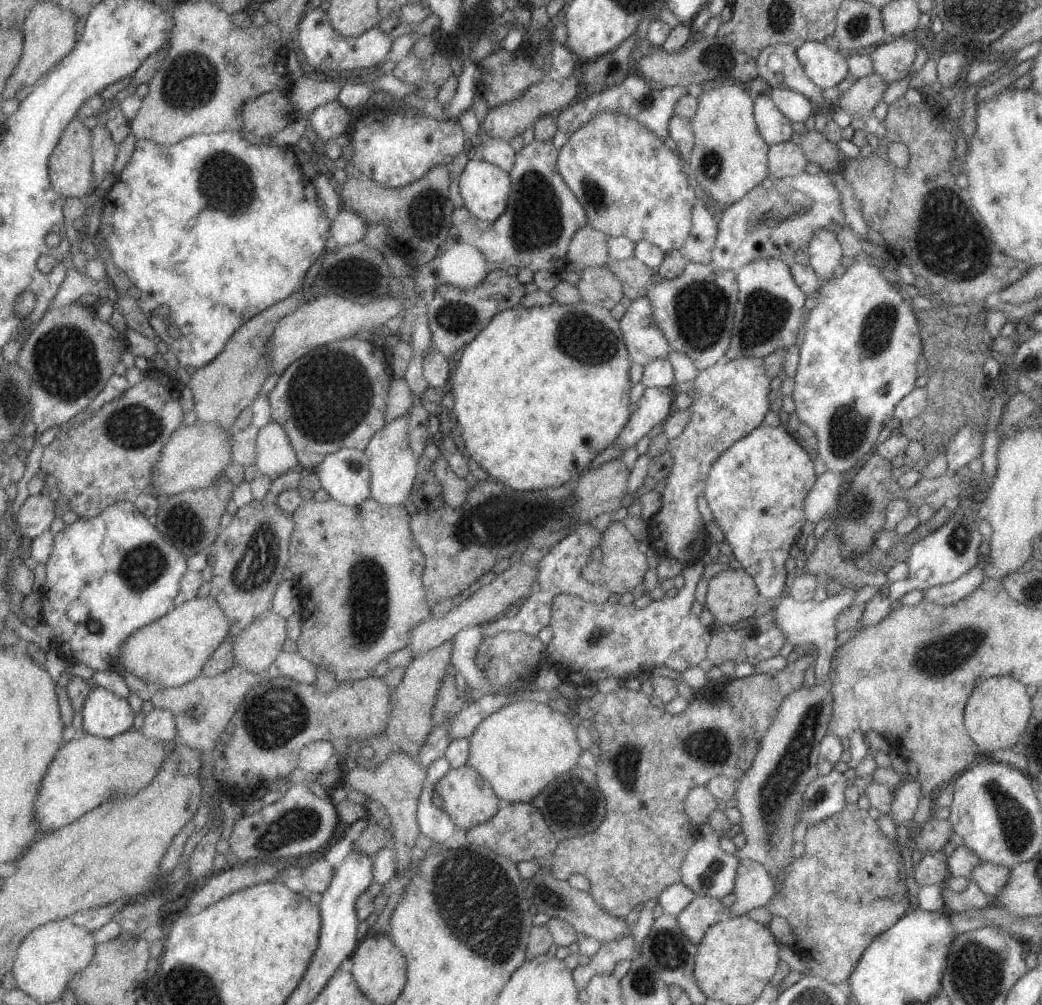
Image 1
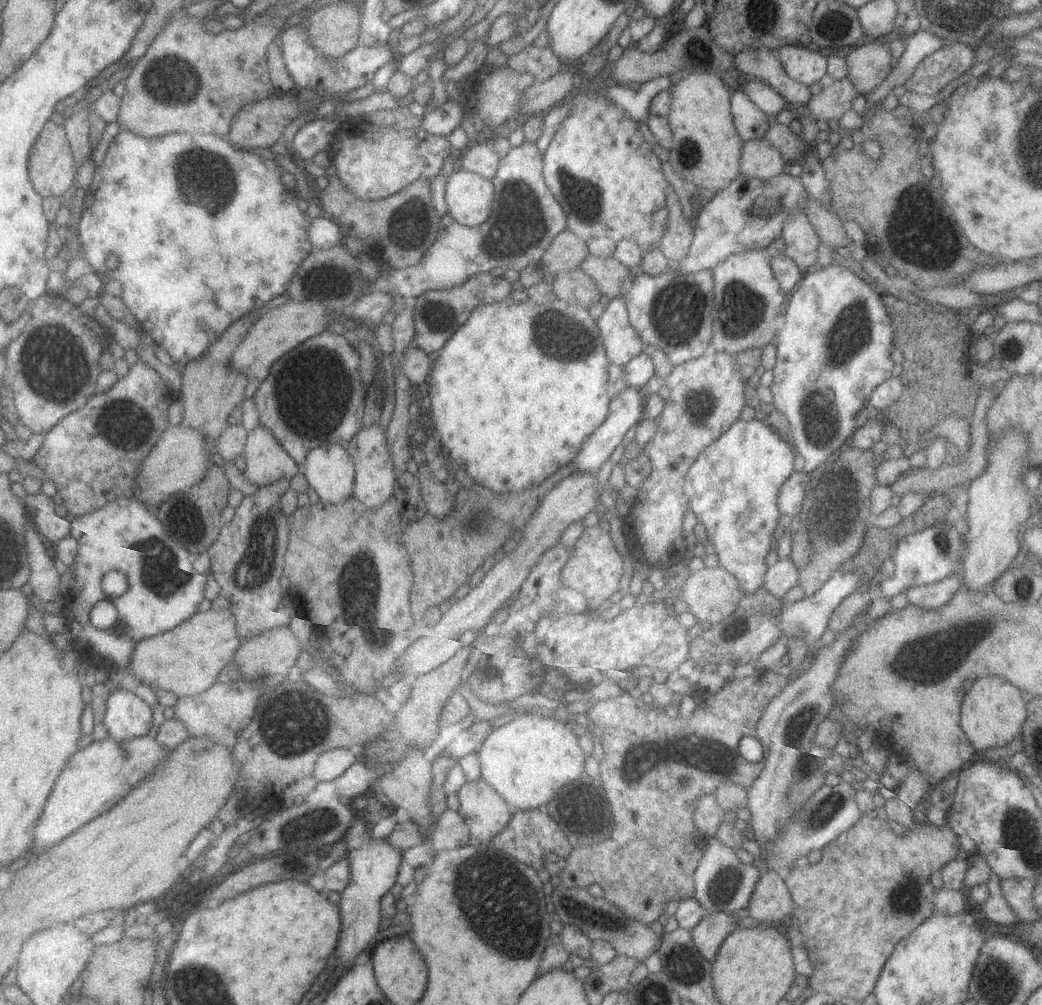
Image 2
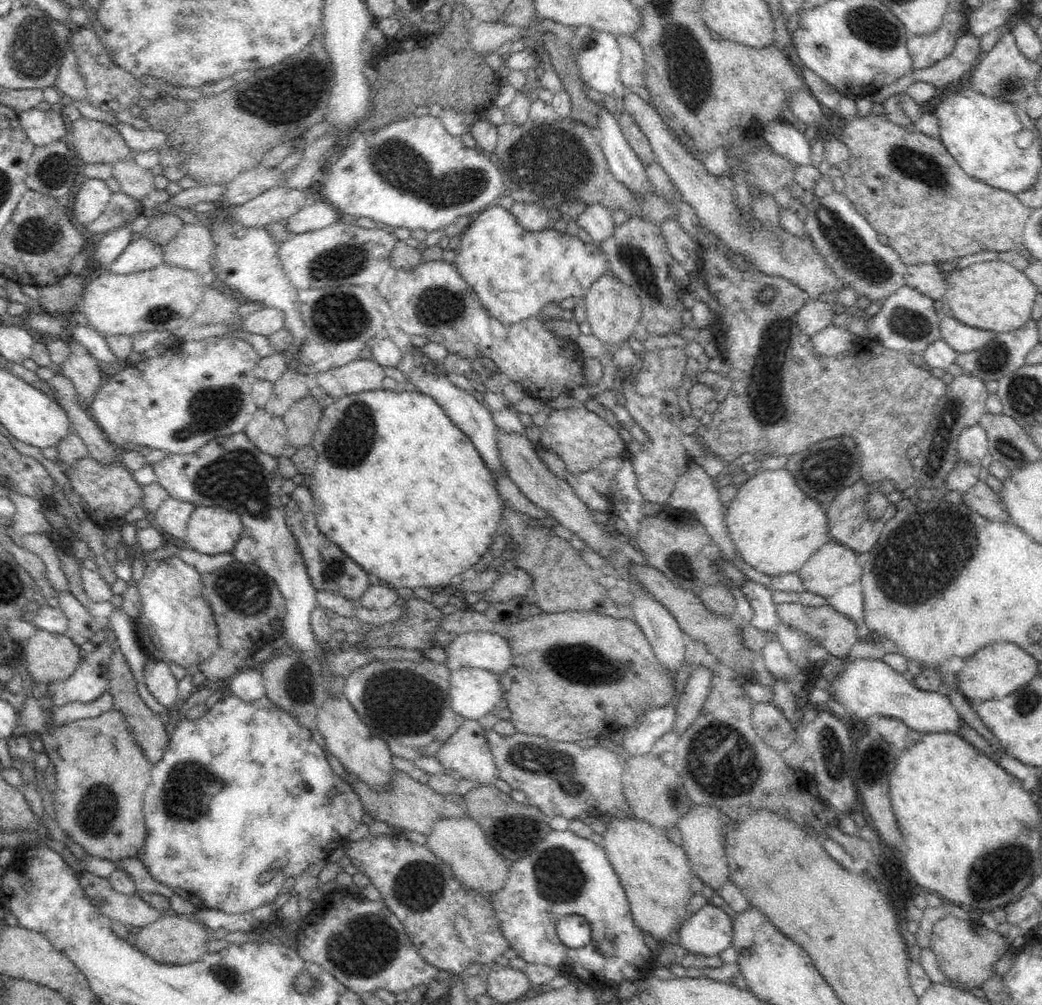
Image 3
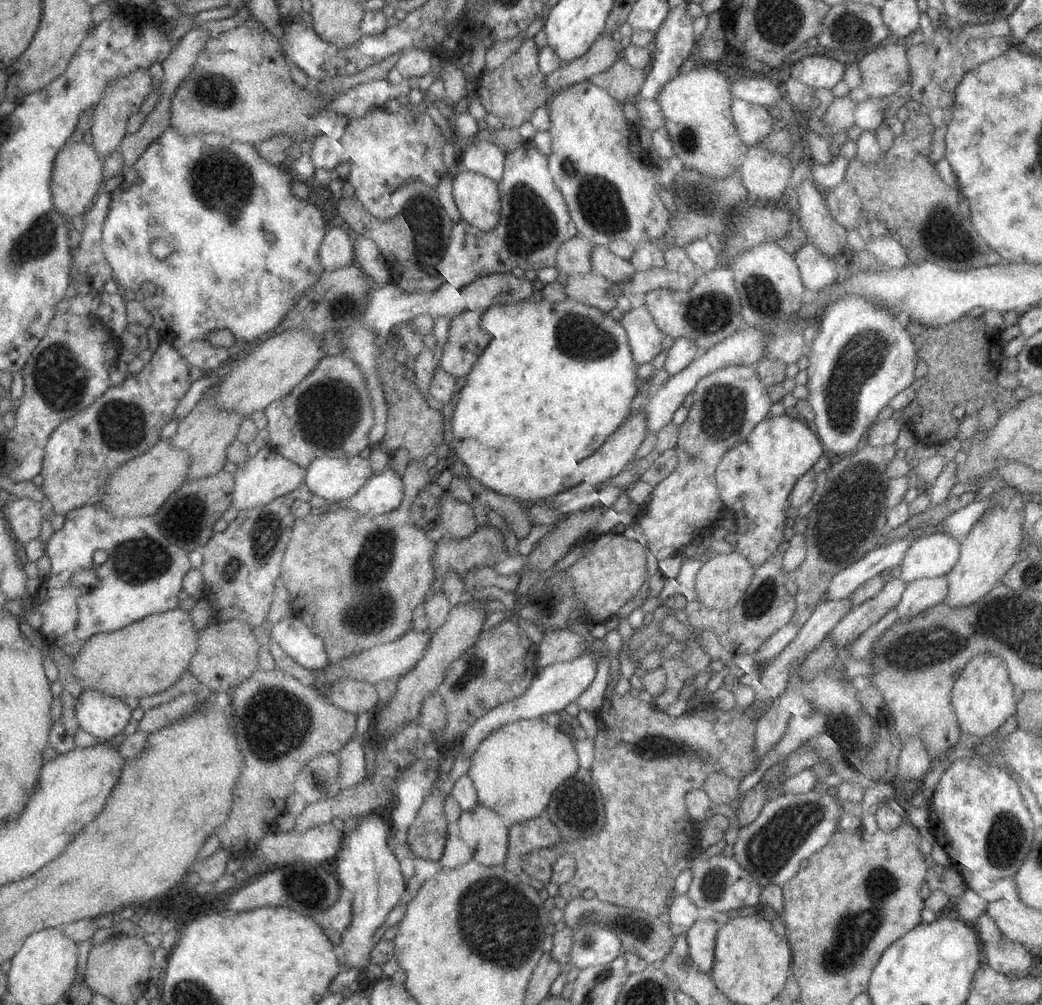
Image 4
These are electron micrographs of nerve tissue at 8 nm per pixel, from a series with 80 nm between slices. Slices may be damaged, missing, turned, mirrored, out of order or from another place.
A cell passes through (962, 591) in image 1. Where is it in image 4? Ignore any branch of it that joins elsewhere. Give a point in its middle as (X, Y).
(919, 596)

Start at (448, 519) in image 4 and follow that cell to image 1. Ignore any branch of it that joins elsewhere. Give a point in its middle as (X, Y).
(454, 489)

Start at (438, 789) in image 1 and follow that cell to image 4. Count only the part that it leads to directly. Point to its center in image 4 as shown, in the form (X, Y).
(486, 834)

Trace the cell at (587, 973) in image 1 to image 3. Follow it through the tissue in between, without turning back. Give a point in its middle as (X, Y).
(1007, 442)

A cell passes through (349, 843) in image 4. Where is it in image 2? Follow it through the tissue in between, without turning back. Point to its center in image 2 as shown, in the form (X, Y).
(373, 867)

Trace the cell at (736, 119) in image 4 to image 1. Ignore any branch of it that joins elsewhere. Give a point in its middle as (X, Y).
(774, 128)

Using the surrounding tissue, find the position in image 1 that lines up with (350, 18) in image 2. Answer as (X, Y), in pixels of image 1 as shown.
(359, 1)

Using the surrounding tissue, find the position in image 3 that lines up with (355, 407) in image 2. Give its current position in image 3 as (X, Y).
(418, 659)

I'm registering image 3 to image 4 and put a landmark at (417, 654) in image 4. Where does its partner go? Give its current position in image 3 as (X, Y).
(662, 618)

